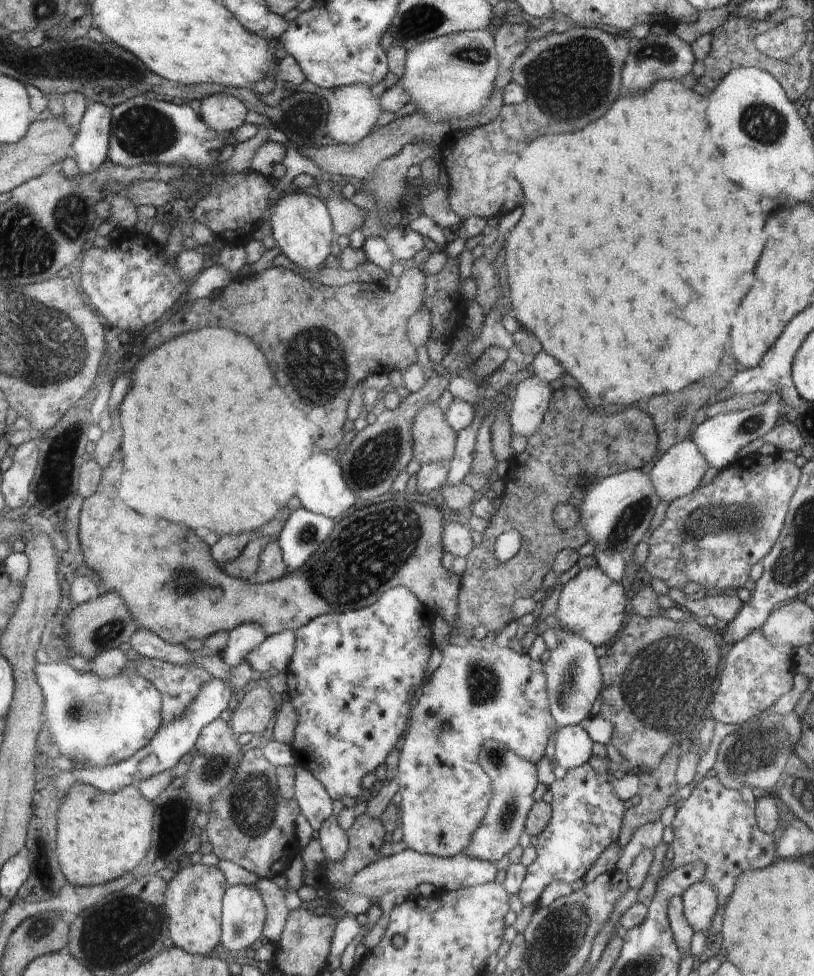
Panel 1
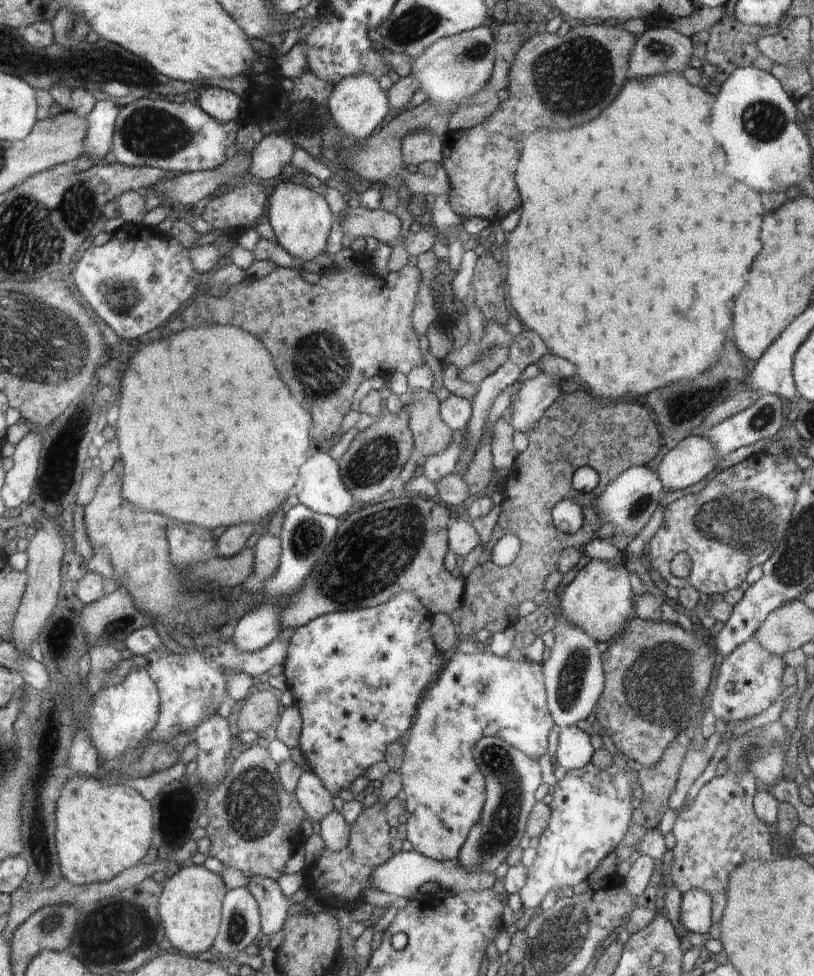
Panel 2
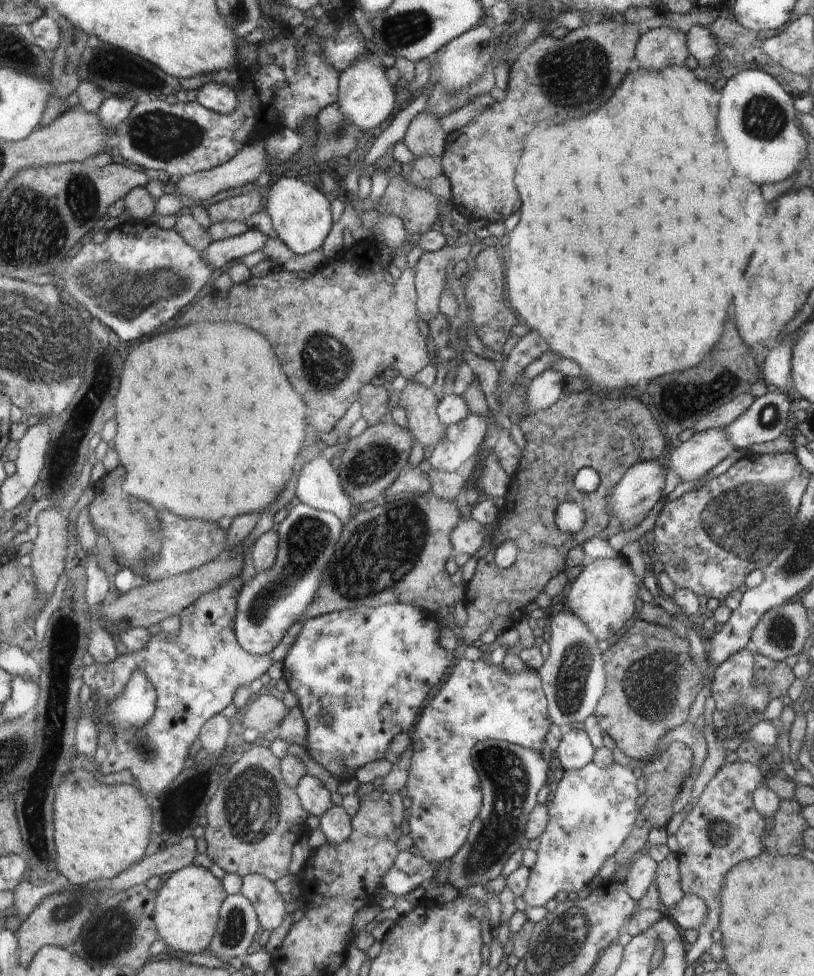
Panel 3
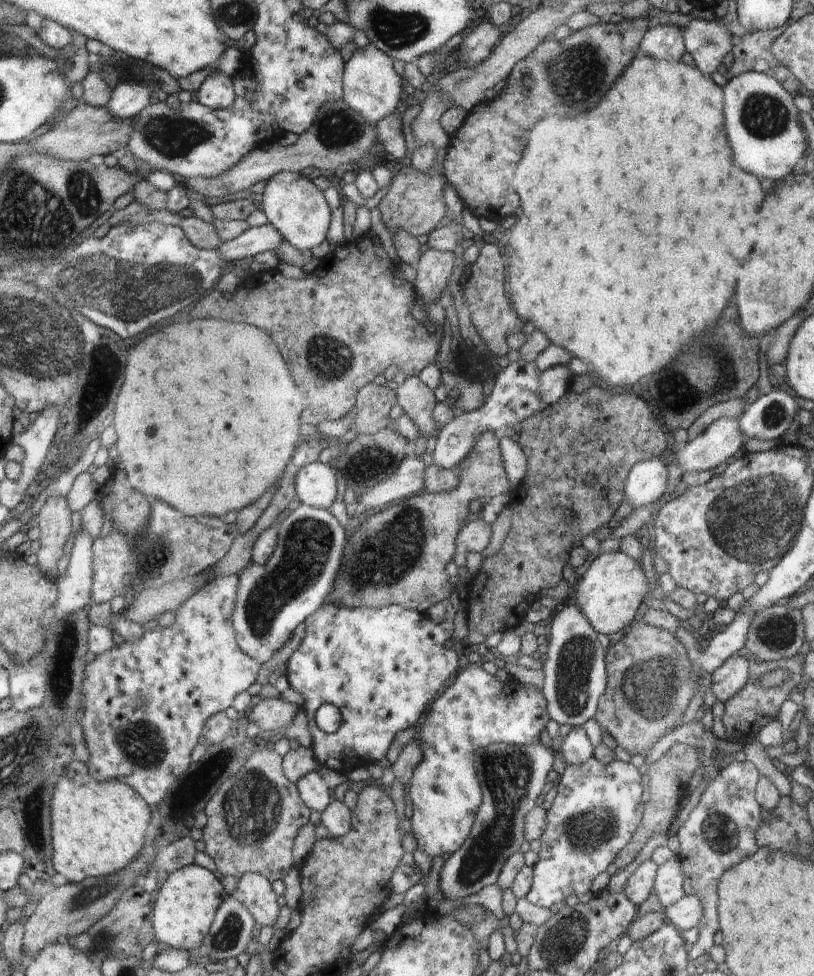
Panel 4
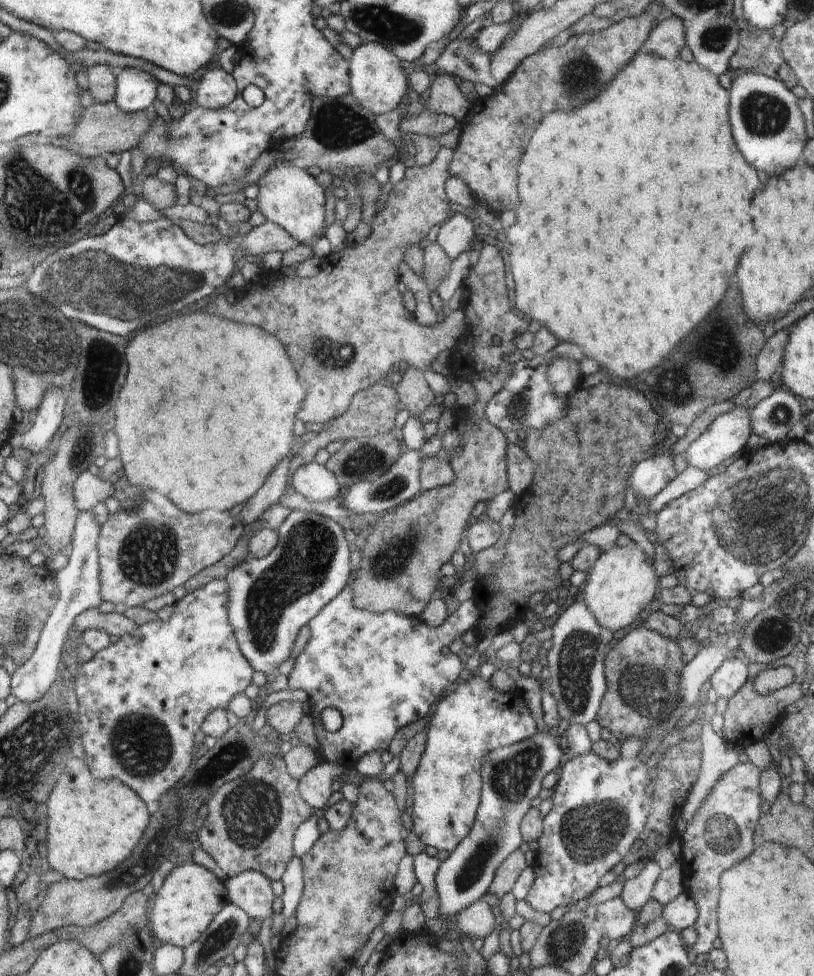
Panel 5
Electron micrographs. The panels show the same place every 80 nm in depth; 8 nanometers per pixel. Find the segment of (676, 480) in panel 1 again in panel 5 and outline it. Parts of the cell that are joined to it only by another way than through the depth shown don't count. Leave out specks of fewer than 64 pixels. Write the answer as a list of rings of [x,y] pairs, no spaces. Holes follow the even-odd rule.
[[[734,406],[727,413],[717,416],[685,453],[688,466],[694,466],[698,470],[711,473],[716,471],[718,464],[722,465],[722,462],[728,463],[730,456],[734,457],[734,454],[738,454],[744,448],[748,436],[752,434],[752,430],[750,430],[750,414],[748,414],[748,411],[745,407]]]

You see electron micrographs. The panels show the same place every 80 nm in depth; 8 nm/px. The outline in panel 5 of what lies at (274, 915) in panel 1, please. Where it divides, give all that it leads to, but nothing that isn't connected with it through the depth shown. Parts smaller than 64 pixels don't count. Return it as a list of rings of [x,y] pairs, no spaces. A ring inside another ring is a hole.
[[[247,870],[228,878],[224,883],[230,902],[241,908],[250,918],[264,920],[274,914],[272,901],[275,895],[271,882],[264,873]]]

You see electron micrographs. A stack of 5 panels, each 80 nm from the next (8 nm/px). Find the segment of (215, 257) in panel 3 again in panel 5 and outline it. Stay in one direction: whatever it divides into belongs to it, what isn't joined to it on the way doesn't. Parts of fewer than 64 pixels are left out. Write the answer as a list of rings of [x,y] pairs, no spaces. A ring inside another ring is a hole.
[[[265,221],[263,224],[253,227],[248,233],[239,237],[239,248],[241,254],[252,256],[264,256],[266,253],[292,250],[300,244],[277,223]]]

